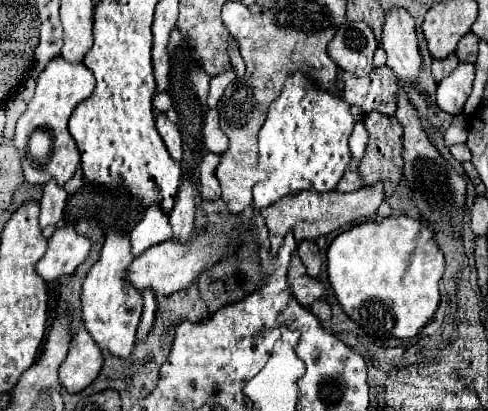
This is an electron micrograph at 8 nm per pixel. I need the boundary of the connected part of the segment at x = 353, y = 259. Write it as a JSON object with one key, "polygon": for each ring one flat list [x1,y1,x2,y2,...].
{"polygon":[[387,216,383,220,357,224,331,242,327,260,329,280,339,304,349,318,353,318,359,326,365,326,365,332,377,334,377,338,413,338,419,328,423,328,435,316,441,298,439,280,445,262,433,230,427,224,411,216]]}

